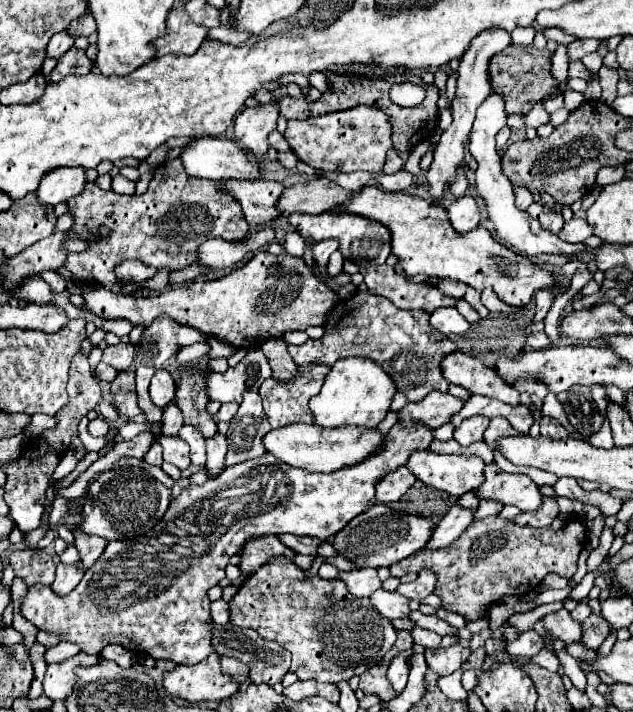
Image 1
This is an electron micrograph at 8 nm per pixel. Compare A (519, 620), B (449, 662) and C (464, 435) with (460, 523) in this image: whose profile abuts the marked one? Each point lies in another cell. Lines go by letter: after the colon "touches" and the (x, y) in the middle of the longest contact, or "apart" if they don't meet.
A: apart
B: apart
C: apart

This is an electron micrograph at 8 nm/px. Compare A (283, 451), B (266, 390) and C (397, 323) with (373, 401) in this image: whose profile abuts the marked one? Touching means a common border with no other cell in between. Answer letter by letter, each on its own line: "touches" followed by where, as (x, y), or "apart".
A: touches (344, 426)
B: touches (315, 395)
C: touches (372, 361)

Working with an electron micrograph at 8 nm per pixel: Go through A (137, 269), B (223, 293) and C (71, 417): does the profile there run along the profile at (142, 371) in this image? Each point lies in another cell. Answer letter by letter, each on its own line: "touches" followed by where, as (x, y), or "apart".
A: apart
B: touches (178, 323)
C: apart

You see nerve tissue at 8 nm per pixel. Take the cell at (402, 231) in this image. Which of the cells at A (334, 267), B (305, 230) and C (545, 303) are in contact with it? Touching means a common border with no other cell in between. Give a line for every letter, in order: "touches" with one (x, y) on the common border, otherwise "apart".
A: apart
B: touches (369, 219)
C: touches (543, 288)

